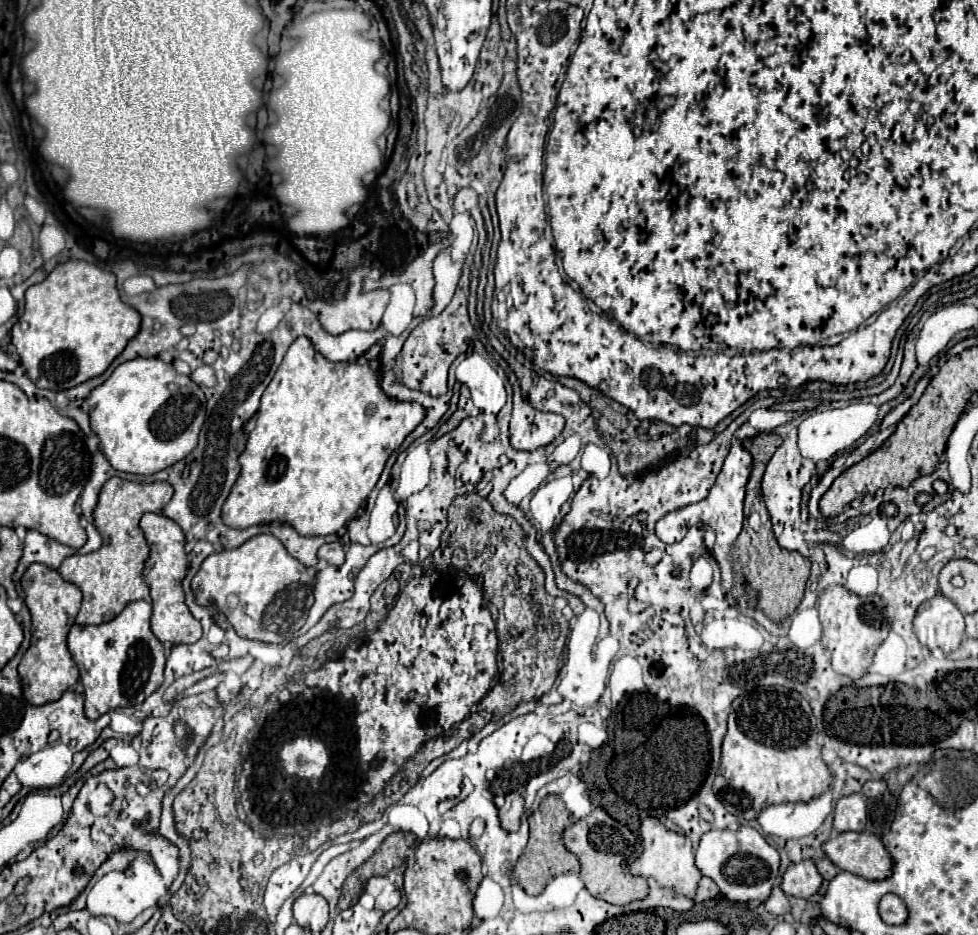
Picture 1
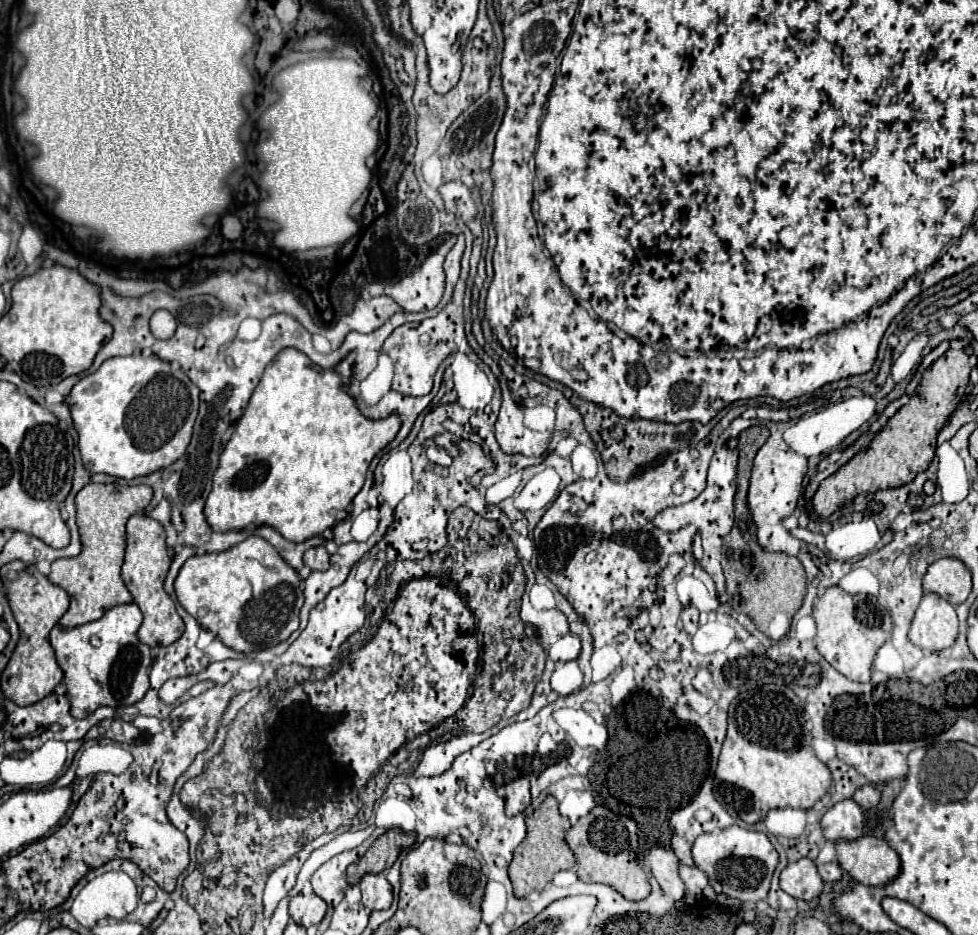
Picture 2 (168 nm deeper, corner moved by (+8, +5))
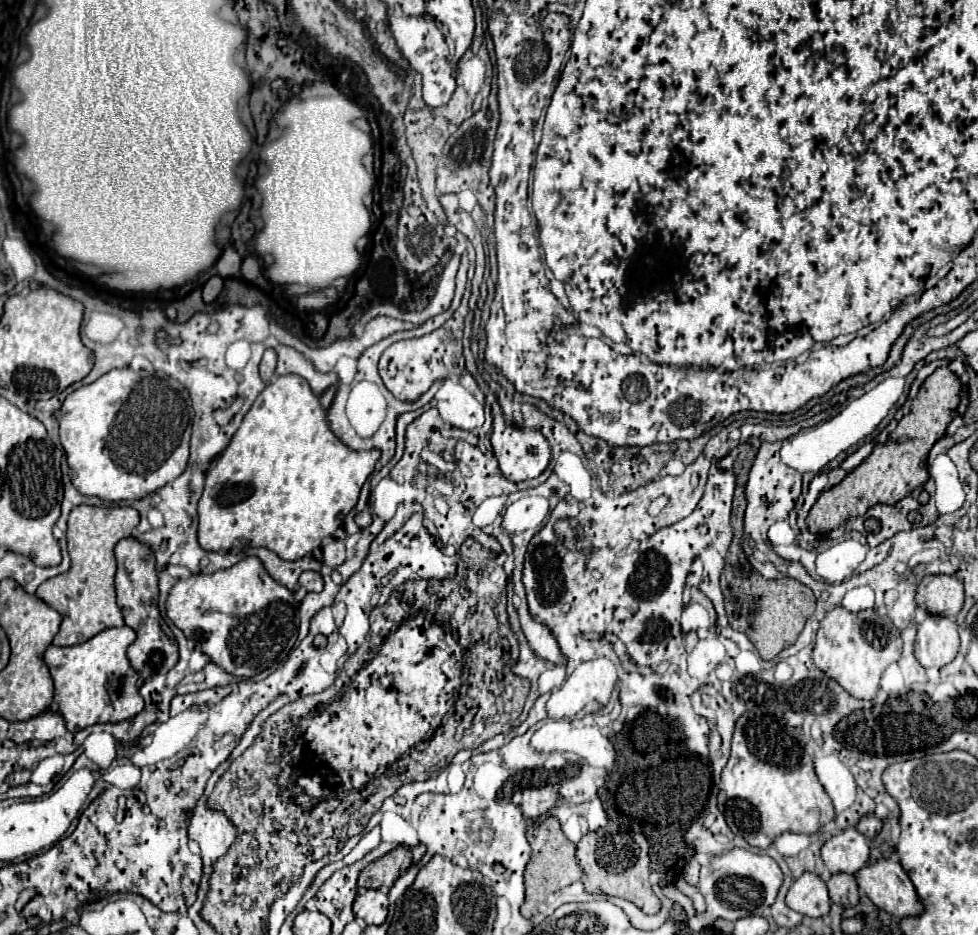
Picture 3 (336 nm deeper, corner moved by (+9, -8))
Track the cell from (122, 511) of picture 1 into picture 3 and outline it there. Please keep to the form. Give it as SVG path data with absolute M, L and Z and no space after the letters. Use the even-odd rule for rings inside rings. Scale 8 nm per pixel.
M76 506L68 516L68 552L72 558L72 568L60 576L54 576L42 582L36 590L36 596L48 606L62 614L62 626L58 636L54 636L56 646L74 646L82 644L98 632L122 626L122 610L116 604L114 574L116 574L116 556L114 546L118 540L132 534L138 526L140 514L132 506Z

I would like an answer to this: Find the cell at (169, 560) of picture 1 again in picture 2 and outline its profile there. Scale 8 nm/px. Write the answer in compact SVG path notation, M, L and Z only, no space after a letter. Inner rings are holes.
M133 515L127 521L127 549L125 549L125 563L121 569L121 577L133 595L133 601L139 605L143 613L143 623L139 627L139 641L149 647L167 647L179 639L183 633L183 621L175 611L175 603L163 591L163 579L169 571L171 559L165 545L165 529L159 521L151 519L149 515Z

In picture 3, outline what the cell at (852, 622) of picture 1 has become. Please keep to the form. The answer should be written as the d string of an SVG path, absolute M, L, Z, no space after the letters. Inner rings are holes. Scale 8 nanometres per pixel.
M836 606L830 612L826 612L826 616L820 620L820 628L818 628L818 634L816 634L816 644L814 644L812 658L814 658L814 664L828 678L834 678L854 698L872 700L878 692L878 682L880 682L882 672L886 670L888 664L892 664L900 658L900 652L902 652L902 640L900 640L898 630L894 626L892 626L892 632L890 632L890 624L888 624L886 616L880 616L874 608L854 614L854 612L848 612L842 606Z

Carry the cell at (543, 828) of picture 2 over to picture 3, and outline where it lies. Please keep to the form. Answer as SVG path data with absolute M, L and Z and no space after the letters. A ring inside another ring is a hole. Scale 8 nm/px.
M548 816L546 820L542 822L534 822L528 826L528 842L532 846L532 856L526 864L526 870L524 870L524 886L526 886L526 900L520 908L522 916L526 918L532 918L536 914L536 904L544 902L548 894L560 890L562 886L568 886L576 880L580 880L580 866L574 858L574 852L576 852L576 846L564 836L562 828L560 828L560 822L556 816Z

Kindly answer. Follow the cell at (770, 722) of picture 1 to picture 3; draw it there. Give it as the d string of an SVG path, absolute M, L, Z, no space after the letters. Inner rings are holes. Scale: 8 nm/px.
M754 712L736 722L732 752L720 778L718 810L734 834L758 848L768 848L782 832L814 834L834 818L832 800L814 772L804 734L776 716Z

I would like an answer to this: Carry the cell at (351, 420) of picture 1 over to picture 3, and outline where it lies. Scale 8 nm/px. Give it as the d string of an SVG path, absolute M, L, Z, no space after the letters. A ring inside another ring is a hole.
M276 376L260 392L218 464L206 476L204 494L198 502L198 542L204 550L218 552L246 540L250 546L264 546L276 552L282 560L298 560L342 526L346 514L356 506L360 488L372 474L378 458L380 452L376 448L354 452L334 436L320 396L312 392L302 376Z

